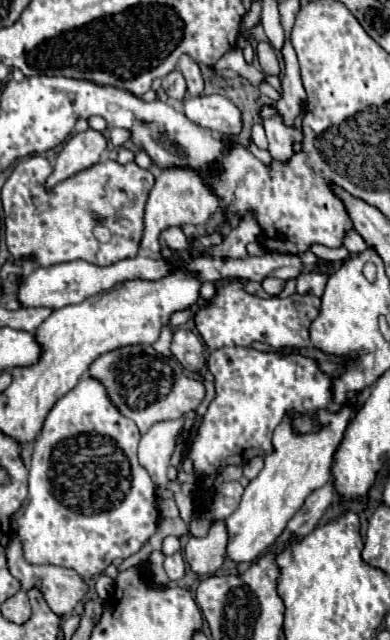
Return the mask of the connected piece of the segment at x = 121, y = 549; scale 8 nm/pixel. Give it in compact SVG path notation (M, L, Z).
M83 376L79 380L79 384L71 392L67 392L63 398L57 400L57 404L49 410L49 414L47 414L47 418L43 422L39 438L35 440L33 460L31 460L31 468L29 468L29 494L27 494L25 502L23 502L21 510L17 512L17 538L19 538L21 546L23 546L23 556L27 558L27 562L73 568L83 578L91 578L91 576L103 574L105 568L115 558L129 558L129 556L137 554L143 548L143 544L157 532L159 510L157 510L157 494L155 494L157 486L149 478L147 470L143 470L143 466L139 466L139 460L137 460L139 438L141 438L141 434L139 434L139 428L135 426L135 422L131 422L129 418L119 414L119 410L115 410L115 406L111 406L111 398L107 398L107 388L97 378Z

